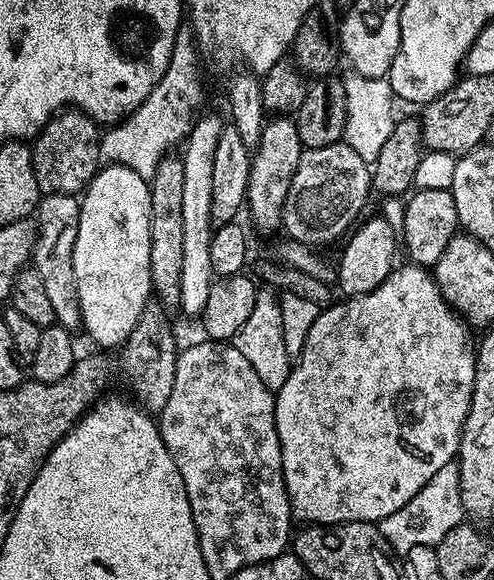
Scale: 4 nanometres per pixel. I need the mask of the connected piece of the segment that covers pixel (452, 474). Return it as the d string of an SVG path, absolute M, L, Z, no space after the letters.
M452 462L441 468L424 486L424 490L420 490L420 494L404 502L404 506L400 506L396 514L388 514L388 518L377 521L377 526L383 541L391 549L394 547L398 554L405 554L408 550L412 550L412 546L428 546L429 548L437 546L444 538L444 534L448 534L448 530L463 523L463 520L460 470L457 463Z

